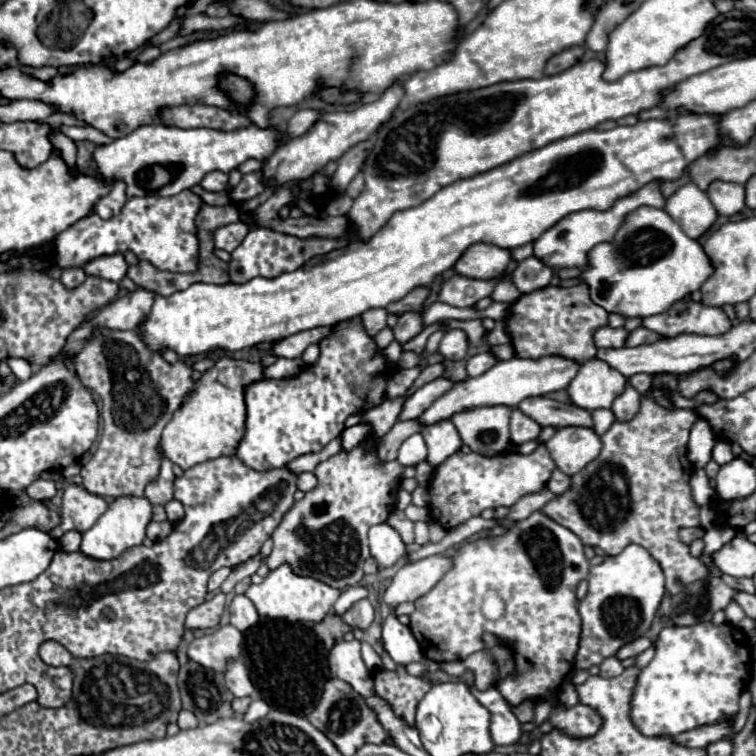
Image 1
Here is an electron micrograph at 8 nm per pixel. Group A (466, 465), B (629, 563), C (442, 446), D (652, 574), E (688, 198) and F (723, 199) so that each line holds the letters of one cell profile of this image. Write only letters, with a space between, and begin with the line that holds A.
A
B D
C
E
F

